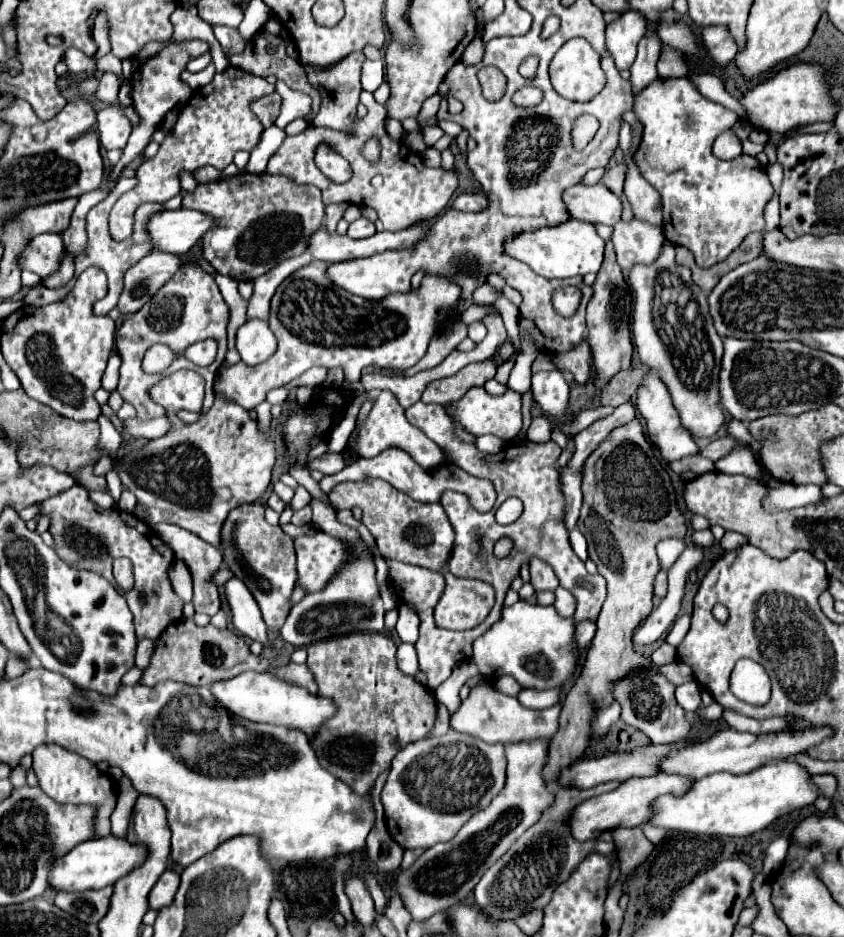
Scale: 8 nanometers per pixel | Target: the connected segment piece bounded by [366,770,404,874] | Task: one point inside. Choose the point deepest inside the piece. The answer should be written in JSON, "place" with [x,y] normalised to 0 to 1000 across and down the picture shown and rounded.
{"place":[454,908]}

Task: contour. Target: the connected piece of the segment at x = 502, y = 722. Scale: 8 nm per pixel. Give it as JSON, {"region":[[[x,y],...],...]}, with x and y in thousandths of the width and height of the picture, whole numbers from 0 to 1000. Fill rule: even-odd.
{"region":[[[569,730],[559,734],[557,743],[547,749],[540,762],[533,766],[533,775],[543,781],[564,785],[578,794],[607,794],[607,792],[626,792],[626,790],[652,790],[661,781],[661,764],[664,751],[656,751],[645,758],[628,758],[621,756],[614,745],[600,743],[585,736],[581,730]]]}

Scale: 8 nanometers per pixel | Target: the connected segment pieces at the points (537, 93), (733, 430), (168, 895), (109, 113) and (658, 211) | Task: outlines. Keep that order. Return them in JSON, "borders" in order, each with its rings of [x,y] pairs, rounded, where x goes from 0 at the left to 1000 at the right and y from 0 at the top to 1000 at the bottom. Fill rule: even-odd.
{"borders":[[[[621,92],[618,96],[614,96],[609,100],[609,109],[618,111],[618,113],[633,113],[642,107],[642,96],[635,92]]],[[[867,448],[867,450],[863,453],[863,461],[865,461],[865,465],[870,465],[870,467],[874,467],[874,470],[882,470],[882,472],[891,474],[891,480],[893,480],[893,482],[900,482],[900,480],[898,480],[898,478],[900,478],[898,470],[889,463],[889,459],[886,459],[886,455],[884,455],[882,450]]],[[[197,928],[178,952],[178,969],[190,971],[190,969],[204,965],[211,943],[213,943],[213,935],[206,928]]],[[[126,115],[116,120],[116,145],[126,160],[147,158],[156,141],[154,128],[145,122],[145,115]]],[[[751,147],[751,158],[749,164],[742,169],[744,184],[742,184],[742,196],[739,196],[739,207],[749,220],[751,233],[768,237],[773,241],[784,241],[784,220],[782,220],[782,207],[768,199],[765,192],[761,192],[758,181],[754,179],[754,173],[749,171],[754,156],[758,156],[758,147]]]]}

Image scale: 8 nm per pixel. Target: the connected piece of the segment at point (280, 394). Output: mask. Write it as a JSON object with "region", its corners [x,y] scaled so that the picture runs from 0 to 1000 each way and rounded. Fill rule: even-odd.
{"region":[[[334,412],[334,414],[320,416],[320,418],[318,418],[318,425],[315,425],[315,427],[318,427],[320,431],[332,431],[332,433],[334,433],[334,431],[336,431],[336,429],[341,427],[341,423],[344,423],[344,416]]]}

